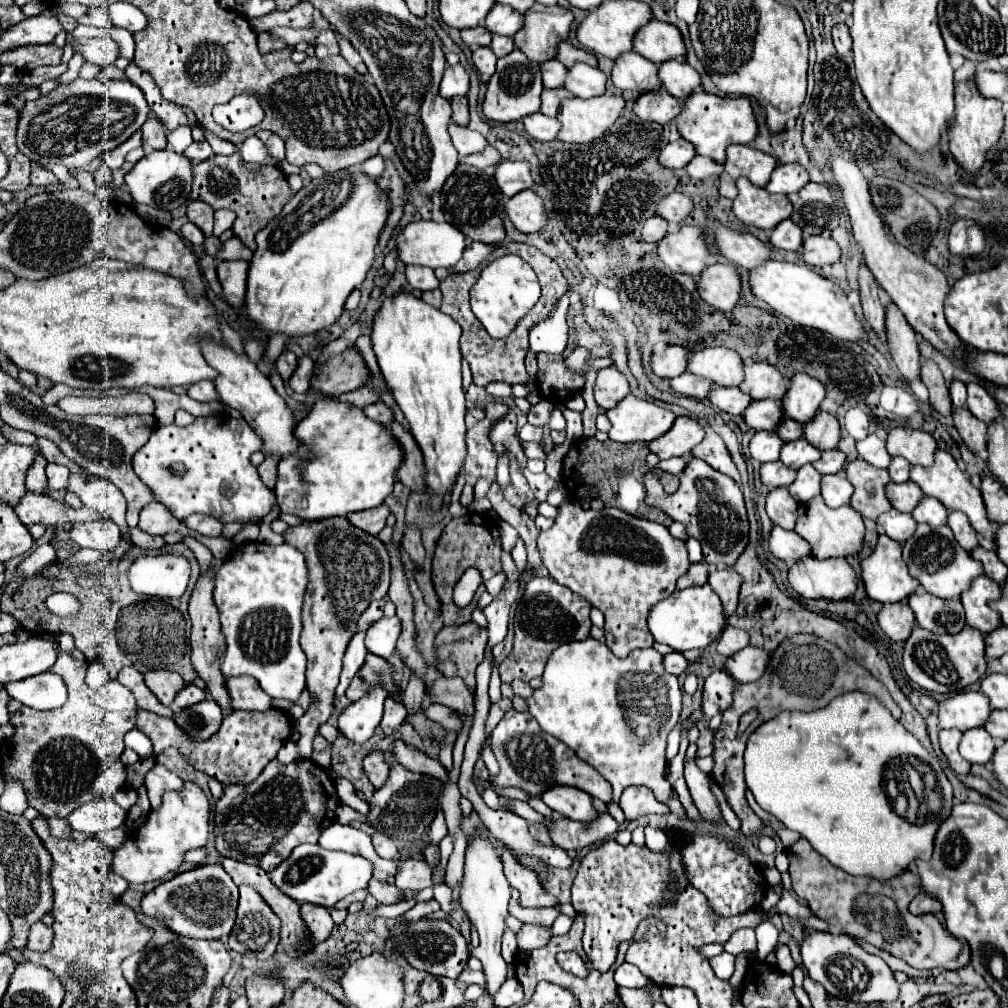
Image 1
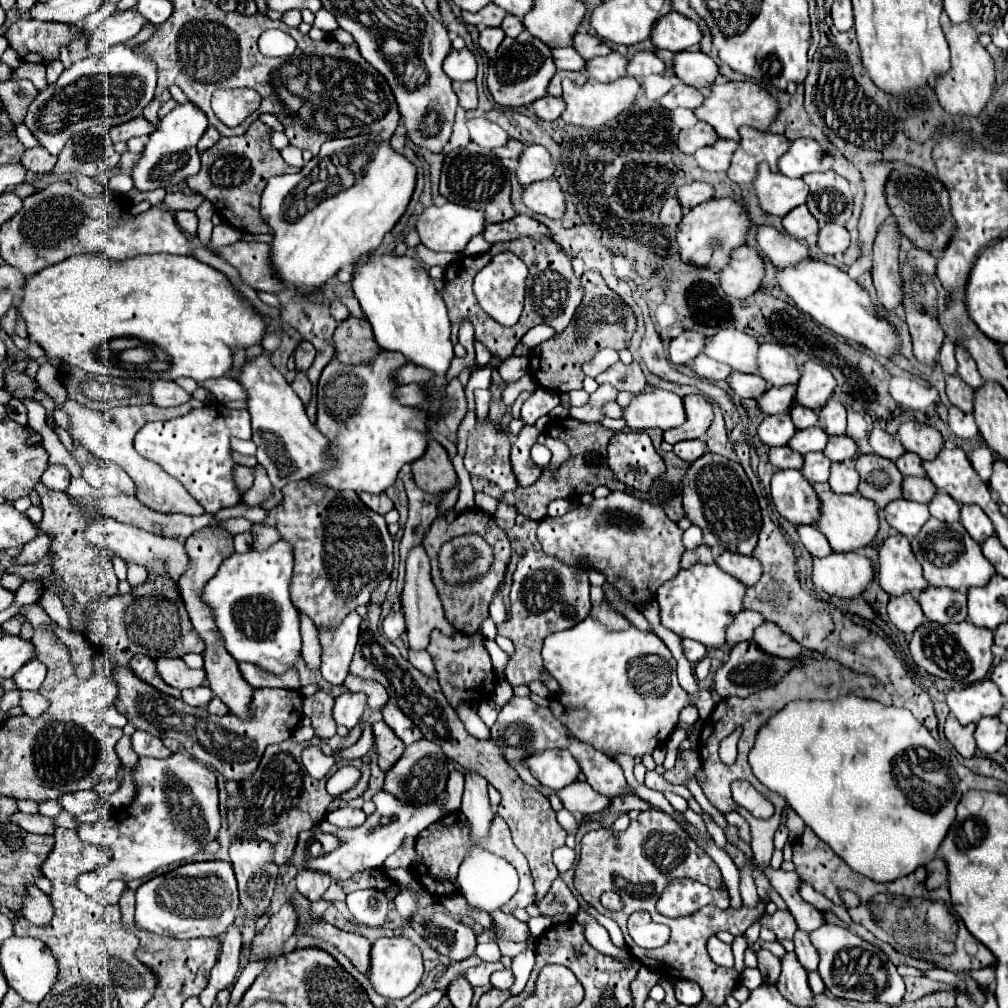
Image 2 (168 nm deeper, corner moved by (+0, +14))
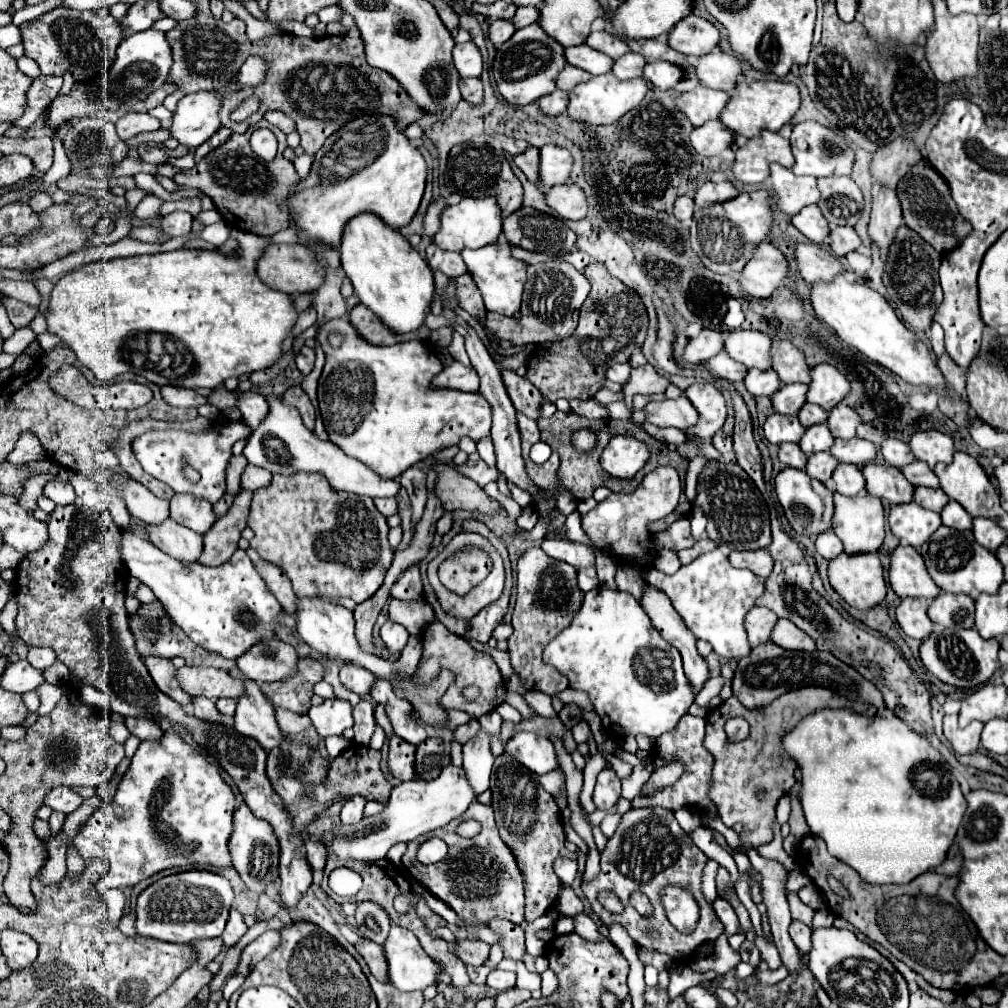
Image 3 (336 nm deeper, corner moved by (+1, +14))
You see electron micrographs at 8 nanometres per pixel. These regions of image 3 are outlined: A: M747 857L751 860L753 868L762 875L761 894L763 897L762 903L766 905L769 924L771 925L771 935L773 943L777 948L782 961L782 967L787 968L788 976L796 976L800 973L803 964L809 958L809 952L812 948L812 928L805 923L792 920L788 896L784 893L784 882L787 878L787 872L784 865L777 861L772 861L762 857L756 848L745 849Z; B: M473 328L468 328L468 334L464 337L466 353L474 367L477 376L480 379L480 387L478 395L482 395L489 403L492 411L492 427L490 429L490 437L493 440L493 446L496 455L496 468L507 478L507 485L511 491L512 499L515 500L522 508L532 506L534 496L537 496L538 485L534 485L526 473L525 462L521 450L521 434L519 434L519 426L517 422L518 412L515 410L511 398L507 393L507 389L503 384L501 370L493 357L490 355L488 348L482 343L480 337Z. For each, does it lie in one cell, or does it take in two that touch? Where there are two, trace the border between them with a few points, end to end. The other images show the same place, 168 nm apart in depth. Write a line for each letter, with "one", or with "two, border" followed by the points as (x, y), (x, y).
A: two, border (792, 920), (789, 923), (788, 934), (805, 961)
B: two, border (508, 481), (510, 480), (534, 495)

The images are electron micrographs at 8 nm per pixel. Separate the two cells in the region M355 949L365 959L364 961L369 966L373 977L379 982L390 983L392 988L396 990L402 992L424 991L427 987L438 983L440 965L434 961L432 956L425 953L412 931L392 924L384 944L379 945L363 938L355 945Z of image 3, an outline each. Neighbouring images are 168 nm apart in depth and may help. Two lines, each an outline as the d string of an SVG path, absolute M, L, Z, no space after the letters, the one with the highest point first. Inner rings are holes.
M392 924L382 947L392 988L402 992L424 991L438 983L440 965L425 953L412 931Z
M367 938L361 939L361 942L355 945L357 953L365 959L373 977L379 982L388 982L387 960L385 960L383 947Z

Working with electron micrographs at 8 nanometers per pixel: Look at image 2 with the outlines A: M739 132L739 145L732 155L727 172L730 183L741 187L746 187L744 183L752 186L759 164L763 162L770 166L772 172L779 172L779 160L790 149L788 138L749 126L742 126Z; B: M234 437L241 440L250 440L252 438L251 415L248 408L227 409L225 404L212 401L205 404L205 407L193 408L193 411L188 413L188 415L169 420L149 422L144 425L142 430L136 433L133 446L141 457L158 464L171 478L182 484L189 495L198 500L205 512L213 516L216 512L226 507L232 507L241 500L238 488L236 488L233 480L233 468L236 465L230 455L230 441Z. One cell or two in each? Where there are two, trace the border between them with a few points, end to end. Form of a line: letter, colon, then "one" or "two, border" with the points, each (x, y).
A: one
B: one

